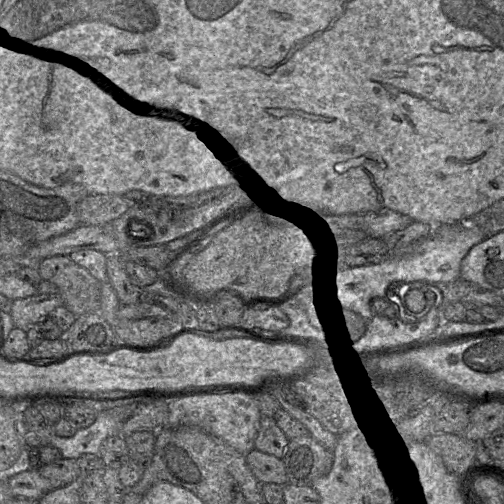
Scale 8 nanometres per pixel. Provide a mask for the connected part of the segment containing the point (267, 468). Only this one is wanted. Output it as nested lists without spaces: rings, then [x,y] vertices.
[[[256,449],[246,456],[247,464],[261,484],[288,484],[288,477],[282,459]]]

